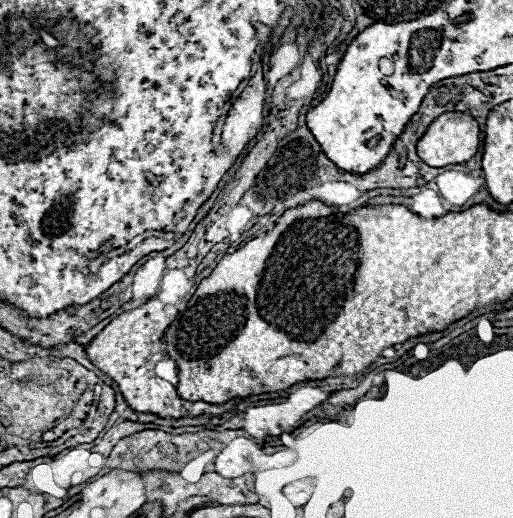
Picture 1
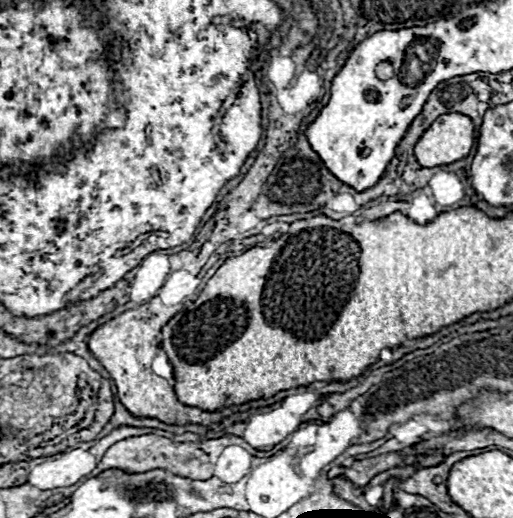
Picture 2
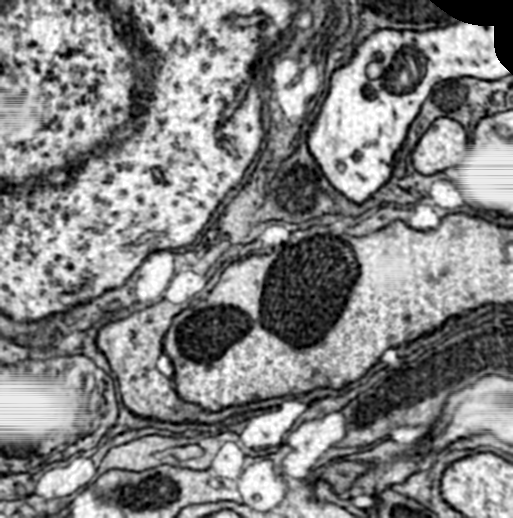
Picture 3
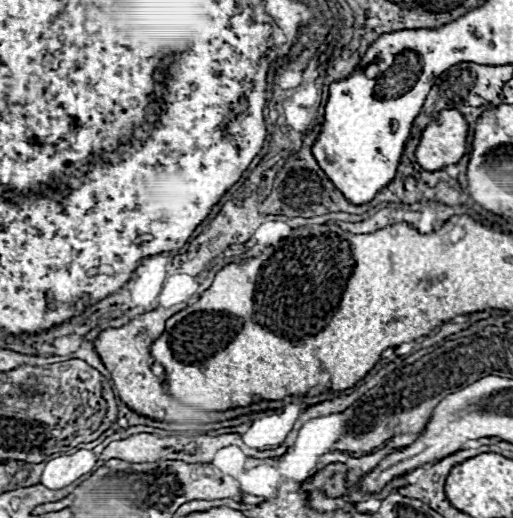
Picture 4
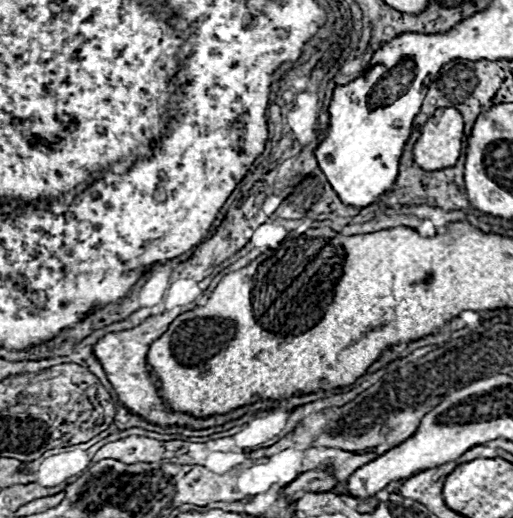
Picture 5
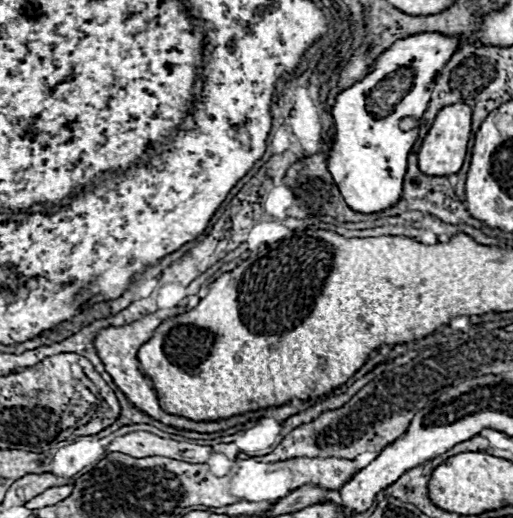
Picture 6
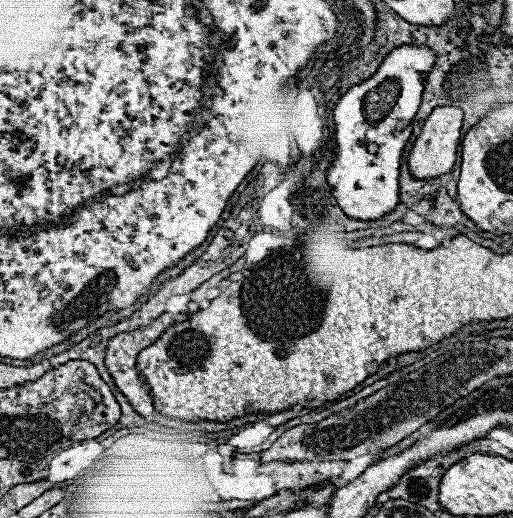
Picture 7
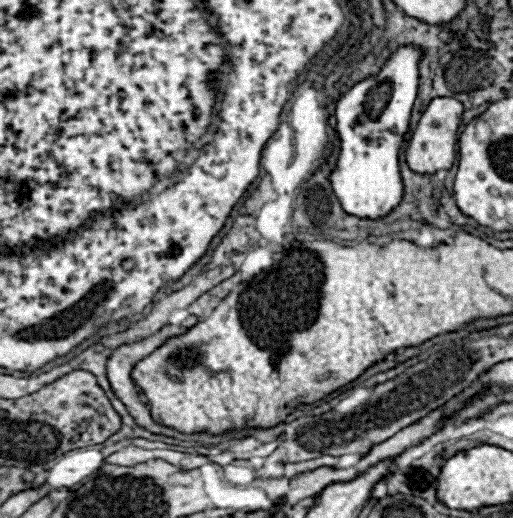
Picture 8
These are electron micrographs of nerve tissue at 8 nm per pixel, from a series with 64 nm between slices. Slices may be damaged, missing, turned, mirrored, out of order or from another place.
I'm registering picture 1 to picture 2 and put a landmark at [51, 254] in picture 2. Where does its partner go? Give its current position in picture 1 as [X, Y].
[48, 256]

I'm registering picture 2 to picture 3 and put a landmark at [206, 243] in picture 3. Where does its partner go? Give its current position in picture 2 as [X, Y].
[200, 241]

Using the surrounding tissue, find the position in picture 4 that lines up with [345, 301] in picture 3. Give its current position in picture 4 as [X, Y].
[345, 294]

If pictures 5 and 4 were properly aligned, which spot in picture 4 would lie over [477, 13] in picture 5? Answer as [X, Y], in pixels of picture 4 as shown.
[480, 13]

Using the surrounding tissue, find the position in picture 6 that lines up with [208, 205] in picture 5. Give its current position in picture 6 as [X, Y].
[206, 197]

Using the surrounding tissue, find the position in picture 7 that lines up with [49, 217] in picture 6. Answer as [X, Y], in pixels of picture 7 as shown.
[53, 224]

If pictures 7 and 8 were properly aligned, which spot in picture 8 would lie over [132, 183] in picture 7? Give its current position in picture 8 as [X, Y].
[132, 191]

